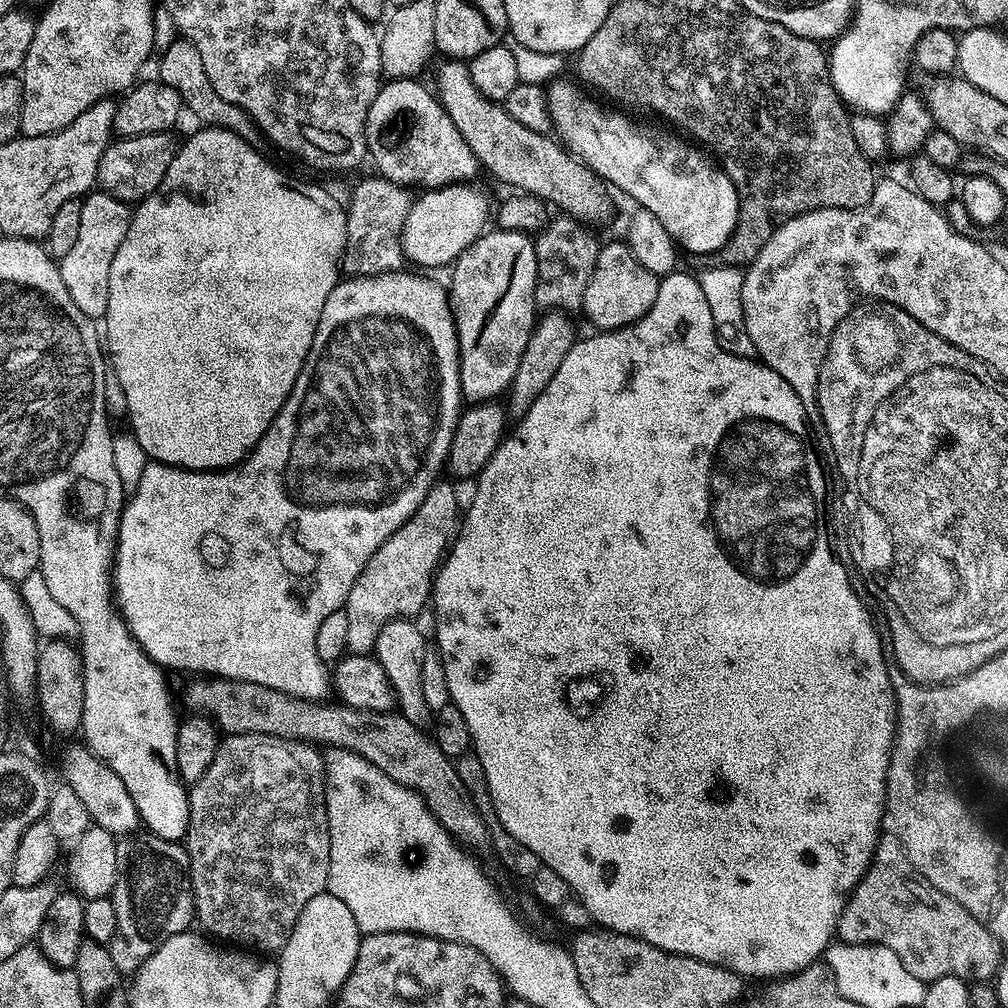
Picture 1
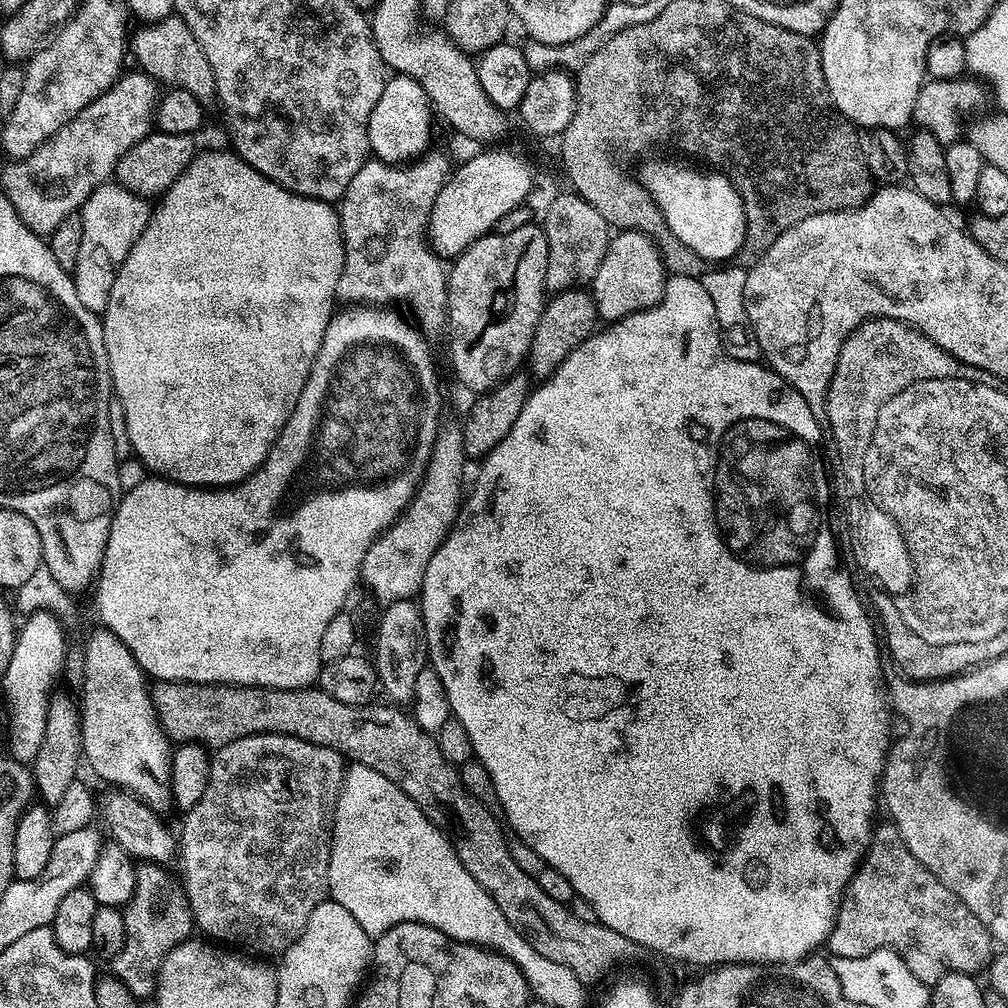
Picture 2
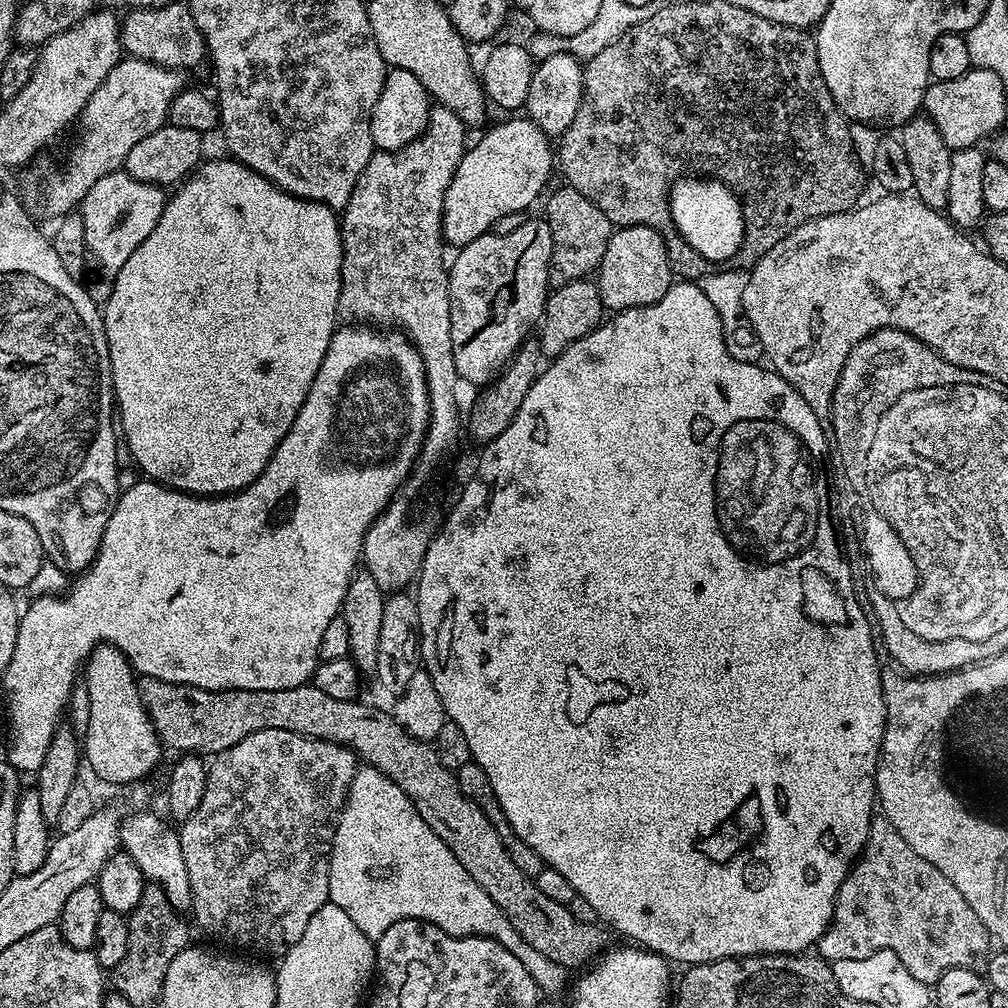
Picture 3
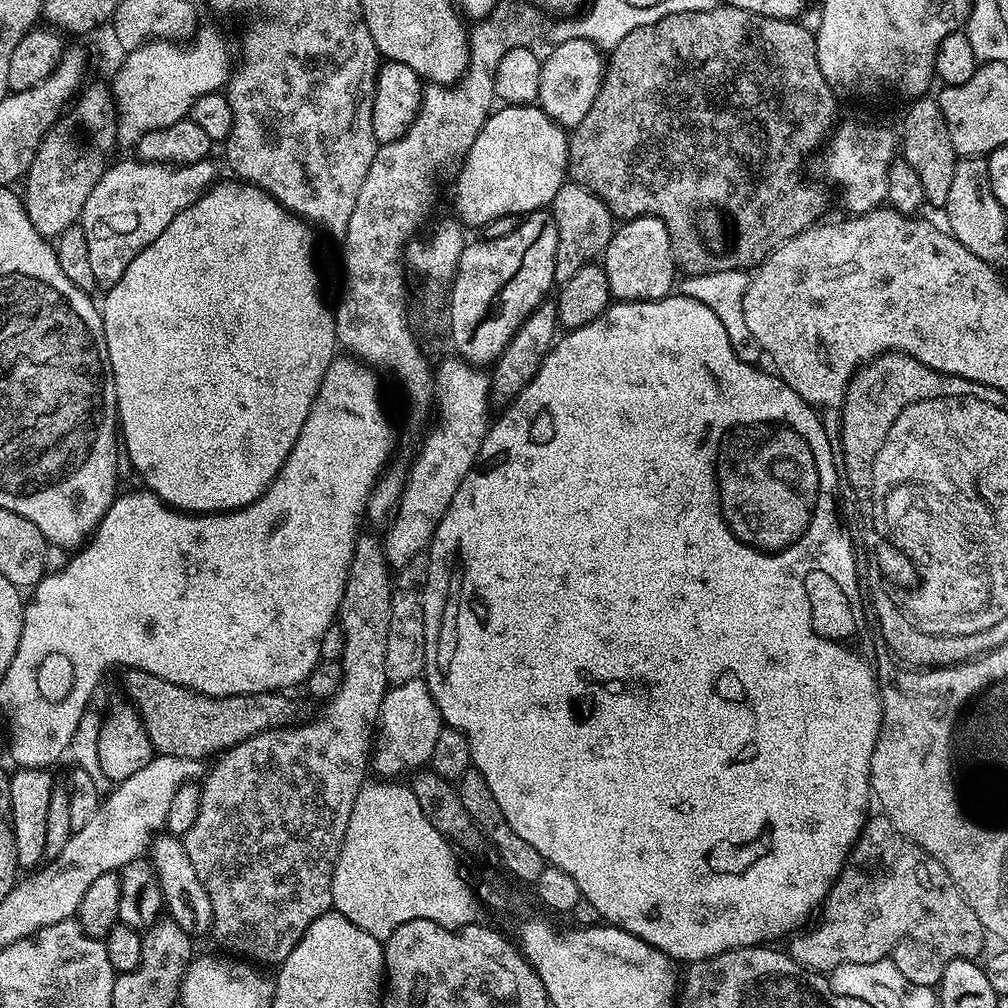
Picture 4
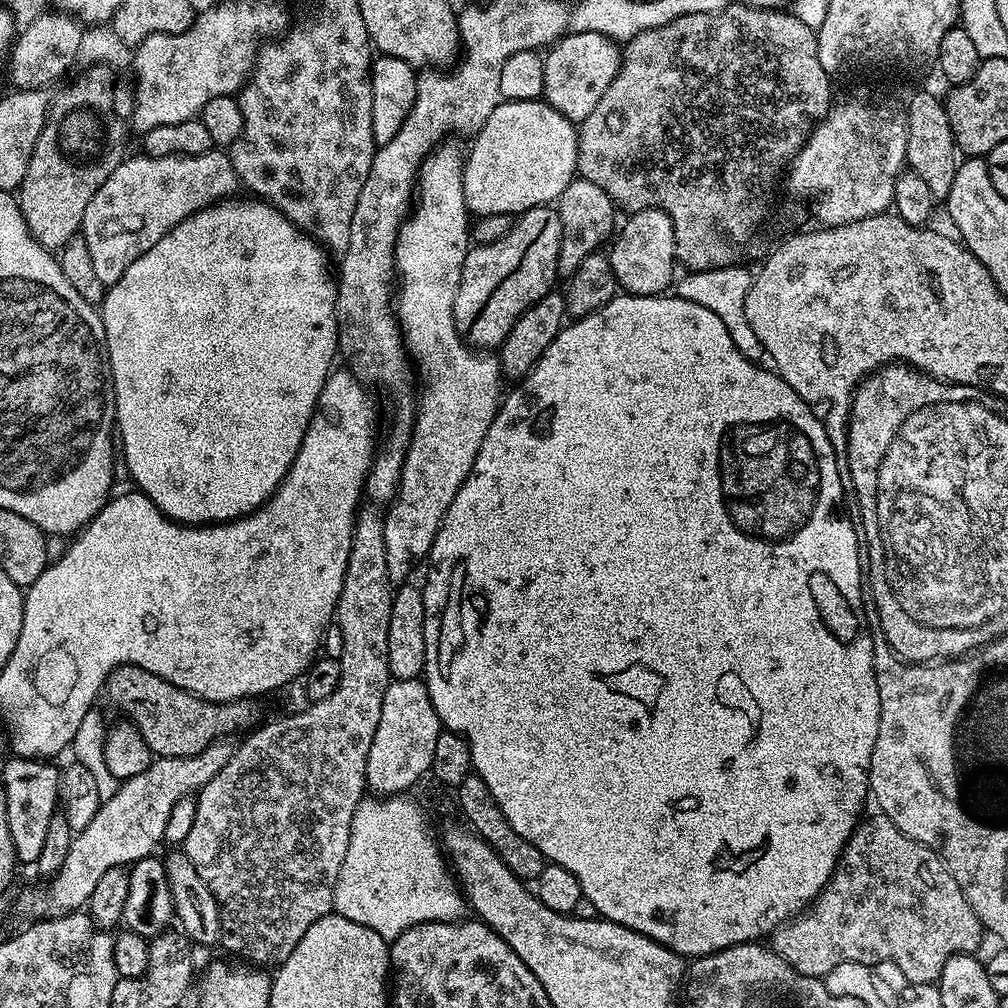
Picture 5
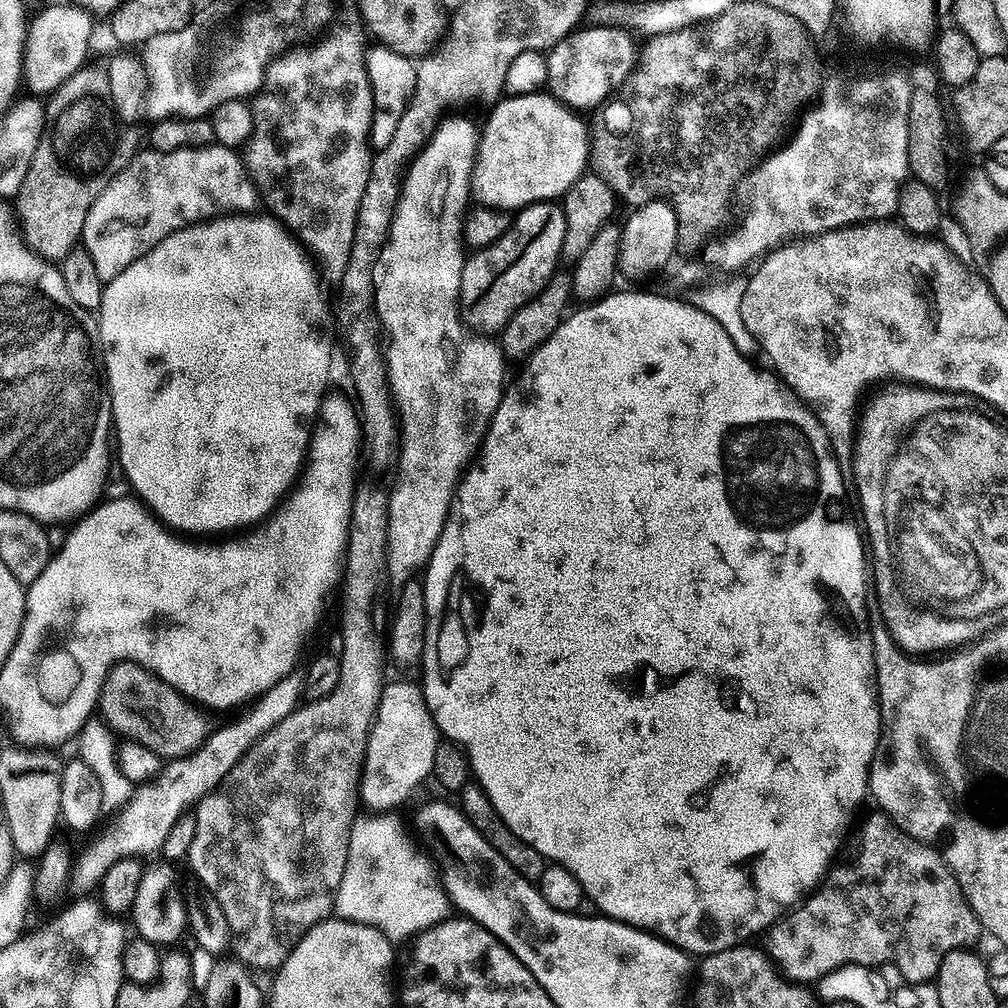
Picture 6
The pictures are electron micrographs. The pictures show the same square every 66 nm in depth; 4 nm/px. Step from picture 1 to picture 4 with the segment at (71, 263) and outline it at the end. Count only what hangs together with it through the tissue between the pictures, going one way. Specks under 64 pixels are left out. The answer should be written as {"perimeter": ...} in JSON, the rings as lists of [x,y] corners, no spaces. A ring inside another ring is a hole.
{"perimeter":[[[139,159],[120,160],[104,169],[102,178],[90,190],[79,223],[84,225],[86,247],[90,250],[90,267],[94,273],[97,289],[113,288],[126,274],[126,266],[186,206],[190,206],[217,179],[216,168],[211,159],[180,167],[164,164],[145,164]]]}

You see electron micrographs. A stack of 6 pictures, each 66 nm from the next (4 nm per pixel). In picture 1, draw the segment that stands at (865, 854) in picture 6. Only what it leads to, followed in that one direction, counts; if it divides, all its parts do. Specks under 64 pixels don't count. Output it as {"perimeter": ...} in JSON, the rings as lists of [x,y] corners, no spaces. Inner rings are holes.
{"perimeter":[[[894,834],[881,835],[880,841],[876,843],[876,852],[866,874],[857,882],[842,910],[838,936],[845,944],[881,944],[894,950],[902,966],[906,966],[906,970],[910,970],[914,978],[925,982],[947,976],[956,976],[965,982],[988,982],[1000,969],[1002,959],[1002,945],[994,938],[994,934],[990,934],[990,930],[986,930],[986,926],[982,926],[982,922],[978,922],[978,918],[974,918],[970,910],[926,882],[926,878],[918,874],[902,842]]]}

